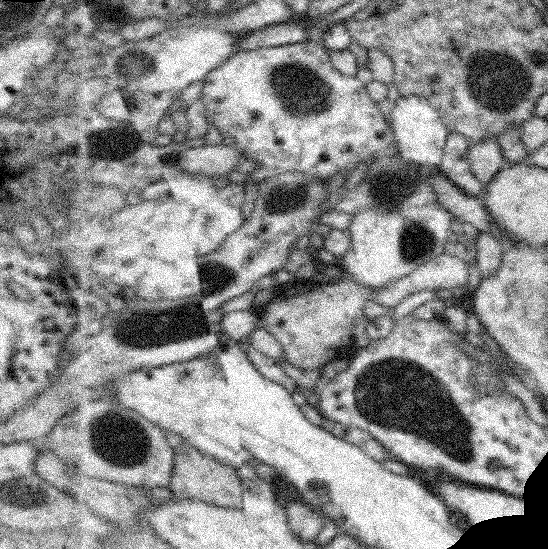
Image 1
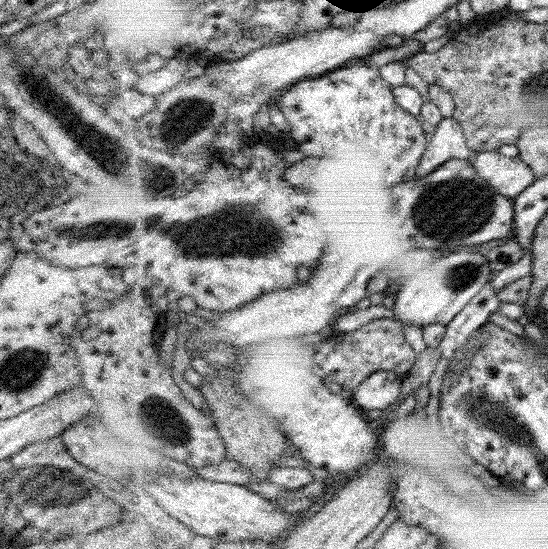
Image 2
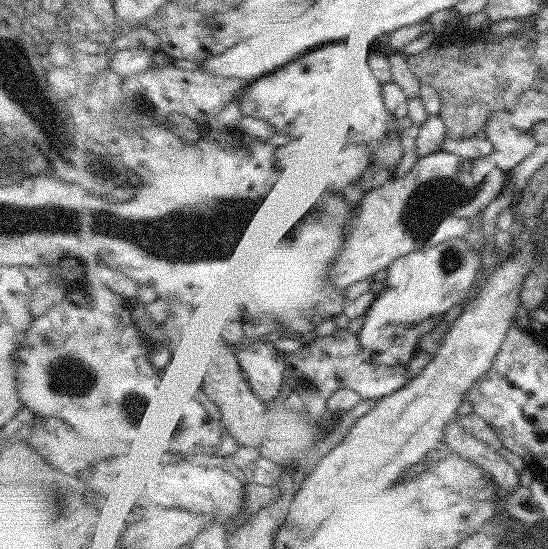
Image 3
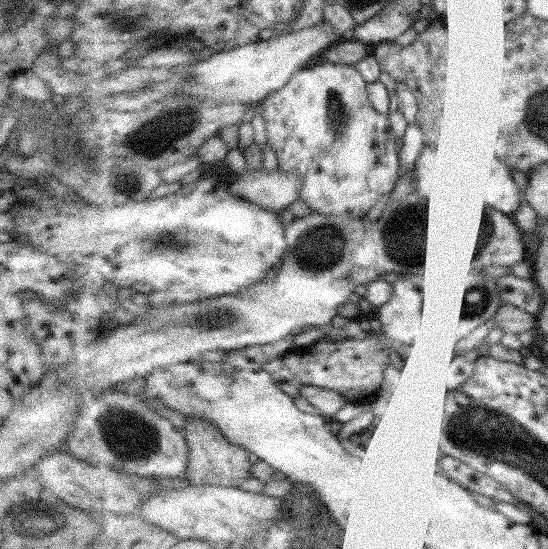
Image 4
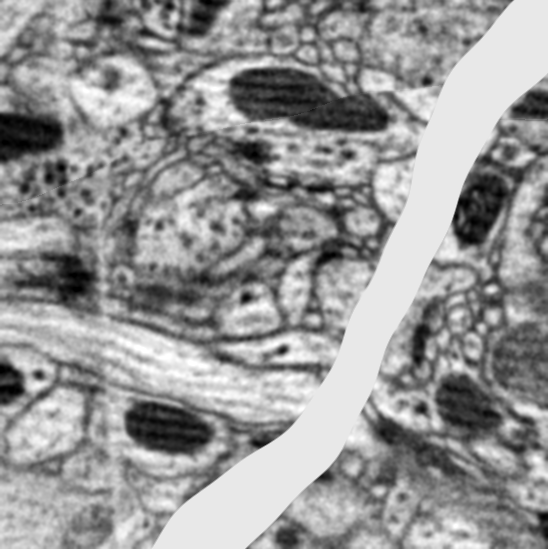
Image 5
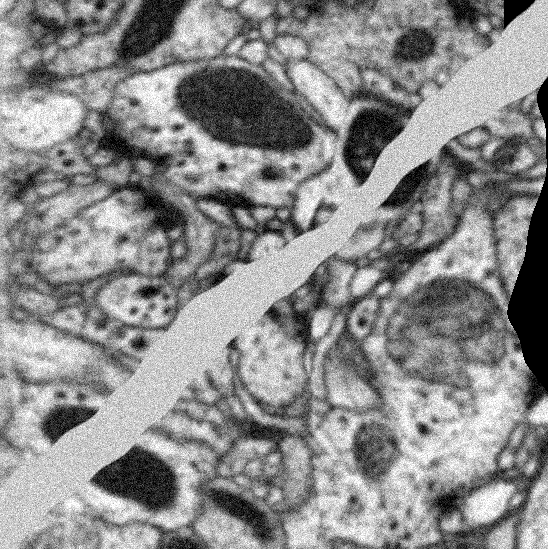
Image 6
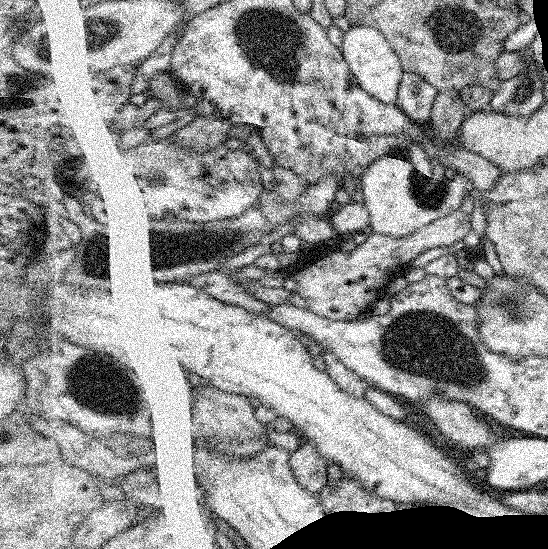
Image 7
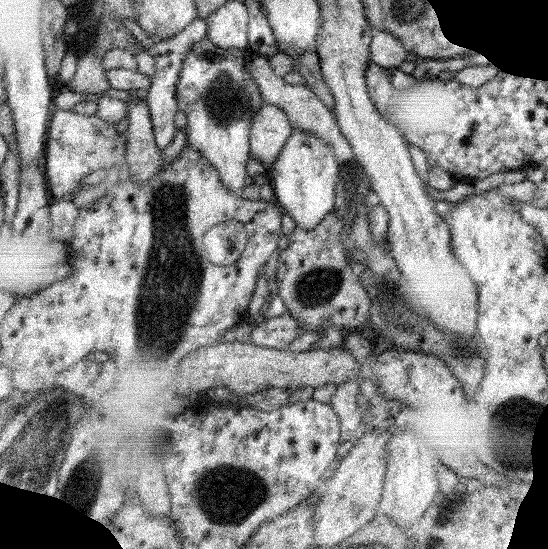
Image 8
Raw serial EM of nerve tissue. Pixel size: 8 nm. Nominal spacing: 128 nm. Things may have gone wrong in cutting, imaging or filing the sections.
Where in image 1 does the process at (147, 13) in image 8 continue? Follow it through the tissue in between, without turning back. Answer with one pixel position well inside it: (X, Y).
(486, 160)

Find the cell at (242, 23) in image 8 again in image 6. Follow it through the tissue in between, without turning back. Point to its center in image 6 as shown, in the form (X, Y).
(337, 110)

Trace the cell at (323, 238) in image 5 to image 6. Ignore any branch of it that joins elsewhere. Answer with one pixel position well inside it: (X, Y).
(201, 232)

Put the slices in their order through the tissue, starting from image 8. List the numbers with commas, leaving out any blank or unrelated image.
8, 3, 2, 4, 1, 7, 5, 6

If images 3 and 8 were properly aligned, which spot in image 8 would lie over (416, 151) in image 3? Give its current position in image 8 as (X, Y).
(165, 99)

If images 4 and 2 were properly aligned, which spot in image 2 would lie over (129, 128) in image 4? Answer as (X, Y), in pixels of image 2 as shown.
(151, 131)

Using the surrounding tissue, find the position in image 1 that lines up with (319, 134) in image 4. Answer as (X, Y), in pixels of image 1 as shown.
(279, 98)

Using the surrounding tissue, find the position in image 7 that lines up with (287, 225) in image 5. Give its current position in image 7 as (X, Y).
(283, 224)

